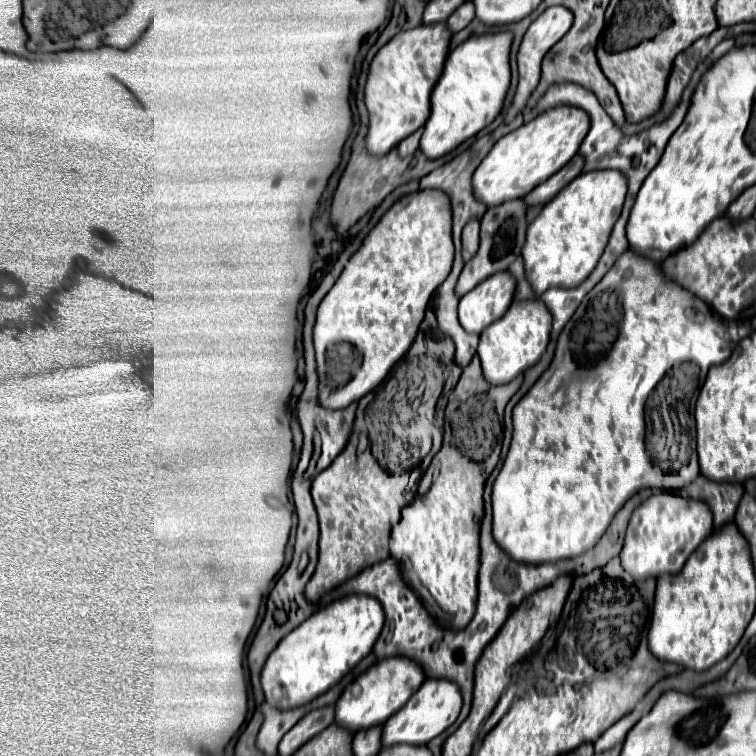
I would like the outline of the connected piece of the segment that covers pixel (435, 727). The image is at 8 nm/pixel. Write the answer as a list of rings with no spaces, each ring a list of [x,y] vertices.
[[[427,678],[425,684],[409,698],[409,702],[393,714],[383,728],[383,746],[389,744],[427,744],[441,732],[445,732],[459,716],[463,696],[459,684],[443,678]]]

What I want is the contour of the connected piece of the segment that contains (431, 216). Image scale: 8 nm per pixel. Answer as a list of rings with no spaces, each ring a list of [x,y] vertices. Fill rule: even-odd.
[[[419,190],[399,198],[389,208],[379,224],[367,234],[361,248],[351,256],[345,270],[341,272],[335,286],[323,298],[317,310],[317,322],[313,330],[315,354],[319,364],[319,402],[323,408],[339,410],[347,408],[347,404],[359,400],[375,386],[379,386],[389,374],[391,366],[401,360],[417,336],[419,324],[425,316],[425,308],[429,304],[431,294],[443,284],[453,266],[453,240],[451,240],[451,202],[443,190]],[[351,344],[359,350],[361,356],[341,356],[337,354],[337,346]],[[343,364],[351,364],[351,372],[343,372]]]

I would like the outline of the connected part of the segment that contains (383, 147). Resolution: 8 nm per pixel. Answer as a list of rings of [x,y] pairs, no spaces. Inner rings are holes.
[[[445,22],[419,26],[409,32],[399,32],[393,36],[377,58],[373,58],[369,68],[369,78],[365,86],[365,104],[369,110],[369,132],[367,132],[367,152],[373,156],[383,156],[395,148],[403,138],[421,128],[429,118],[429,96],[433,82],[427,78],[427,72],[441,74],[443,62],[449,52],[451,32]],[[427,56],[435,56],[429,60]],[[427,62],[435,62],[433,70],[425,70]]]

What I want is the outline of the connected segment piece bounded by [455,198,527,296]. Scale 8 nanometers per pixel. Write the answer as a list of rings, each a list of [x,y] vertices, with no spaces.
[[[523,198],[519,200],[509,200],[503,202],[499,206],[491,206],[487,208],[487,212],[481,218],[481,246],[479,252],[465,264],[459,282],[457,282],[457,296],[467,294],[469,290],[473,290],[479,282],[483,282],[485,278],[507,270],[519,256],[525,244],[525,232],[527,232],[527,204]]]

